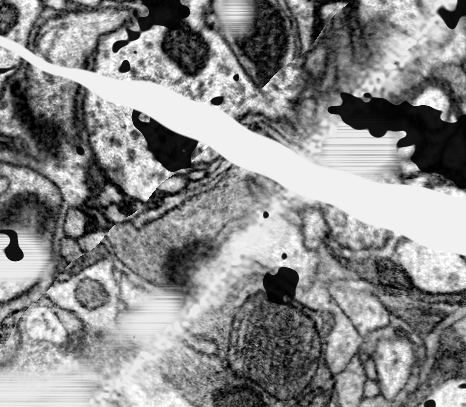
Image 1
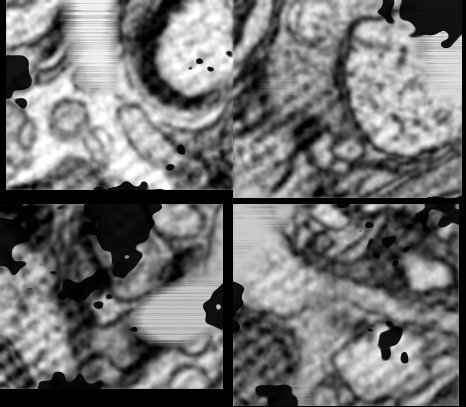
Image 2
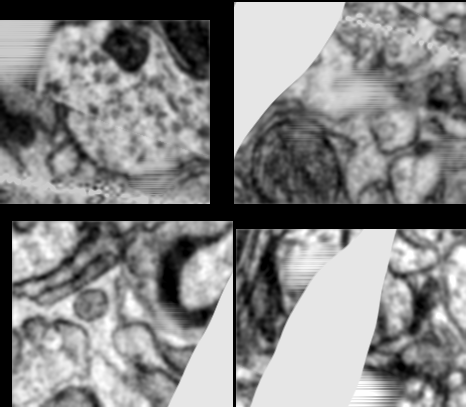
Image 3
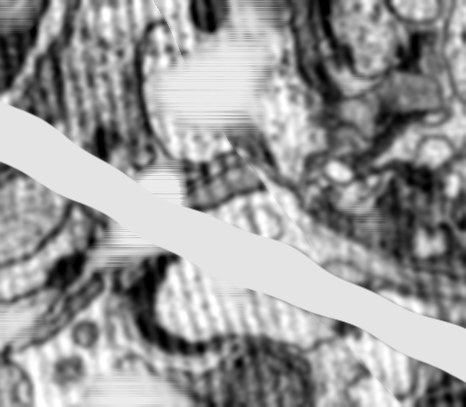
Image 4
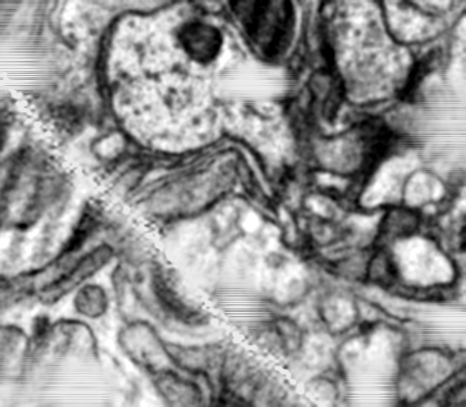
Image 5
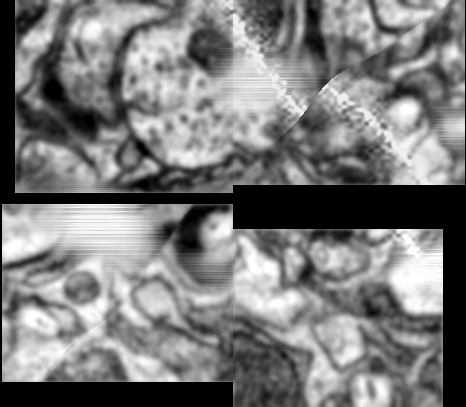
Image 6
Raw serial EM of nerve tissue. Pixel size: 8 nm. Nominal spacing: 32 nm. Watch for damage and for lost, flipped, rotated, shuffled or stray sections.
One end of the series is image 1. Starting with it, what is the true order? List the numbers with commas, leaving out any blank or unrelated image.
1, 6, 3, 5, 2, 4

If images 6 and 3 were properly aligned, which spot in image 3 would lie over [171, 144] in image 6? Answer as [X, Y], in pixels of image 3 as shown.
[111, 146]

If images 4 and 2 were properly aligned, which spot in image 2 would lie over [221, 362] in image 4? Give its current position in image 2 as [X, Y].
[215, 122]

